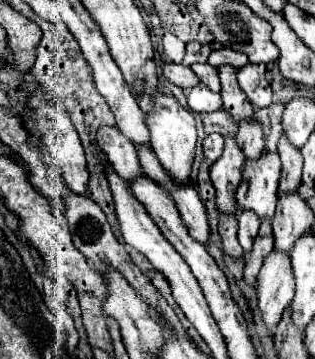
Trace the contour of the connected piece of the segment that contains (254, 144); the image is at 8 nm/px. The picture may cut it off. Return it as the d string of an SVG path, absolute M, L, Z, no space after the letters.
M251 119L251 123L239 123L239 131L235 135L237 145L245 153L247 161L259 159L263 155L263 129L257 123L257 119Z

